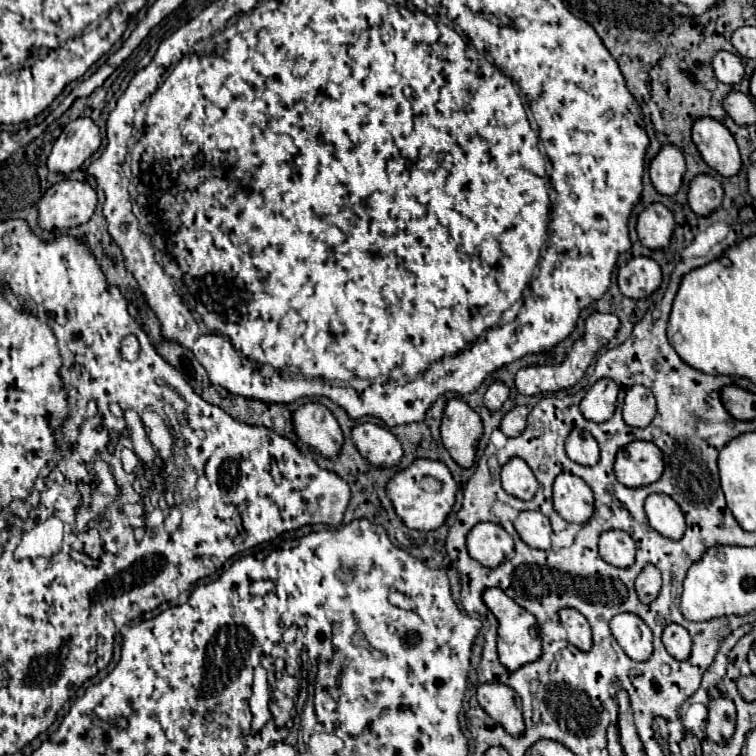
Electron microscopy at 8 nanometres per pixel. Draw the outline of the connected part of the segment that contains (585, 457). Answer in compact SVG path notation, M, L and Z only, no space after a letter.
M574 428L566 438L566 454L570 460L574 460L578 464L592 466L598 462L600 450L598 450L598 442L596 442L596 438L592 438L592 434L588 434L586 430Z

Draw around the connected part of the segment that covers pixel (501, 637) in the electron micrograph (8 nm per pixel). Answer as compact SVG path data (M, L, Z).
M486 588L482 594L482 600L490 608L490 612L498 618L498 656L500 656L500 662L508 670L518 670L520 666L540 658L542 644L540 644L540 636L536 630L536 618L528 610L518 606L500 588Z

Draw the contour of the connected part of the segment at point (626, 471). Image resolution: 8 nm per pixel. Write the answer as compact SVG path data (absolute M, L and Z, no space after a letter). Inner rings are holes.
M634 440L628 446L620 448L614 460L614 474L618 482L630 488L652 484L660 478L664 470L662 452L656 444Z

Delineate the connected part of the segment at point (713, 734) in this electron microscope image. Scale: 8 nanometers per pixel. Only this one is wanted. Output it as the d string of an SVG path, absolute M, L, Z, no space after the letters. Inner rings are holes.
M714 694L708 704L706 734L714 742L726 742L734 734L736 726L736 706L724 694Z

